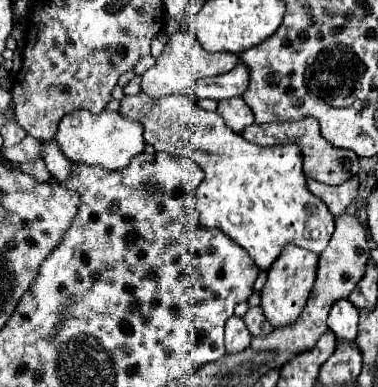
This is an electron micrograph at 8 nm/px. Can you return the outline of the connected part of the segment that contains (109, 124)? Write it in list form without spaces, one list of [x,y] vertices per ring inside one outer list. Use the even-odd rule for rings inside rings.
[[[78,109],[70,115],[64,115],[64,119],[58,125],[56,141],[62,149],[62,153],[74,161],[74,163],[86,163],[86,165],[100,165],[104,169],[116,171],[124,169],[130,159],[144,151],[144,127],[140,121],[132,121],[122,117],[118,111],[104,109],[102,113],[94,115],[86,109]]]

